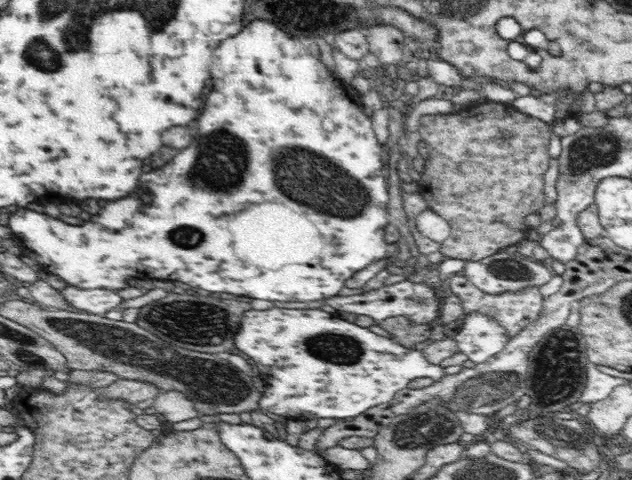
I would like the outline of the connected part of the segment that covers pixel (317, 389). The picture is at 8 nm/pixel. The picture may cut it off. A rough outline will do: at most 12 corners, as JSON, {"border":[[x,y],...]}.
{"border":[[318,309],[245,311],[233,339],[281,420],[346,420],[421,351]]}

